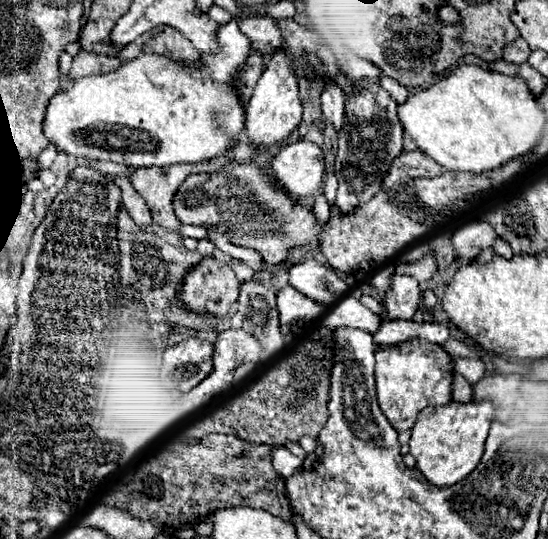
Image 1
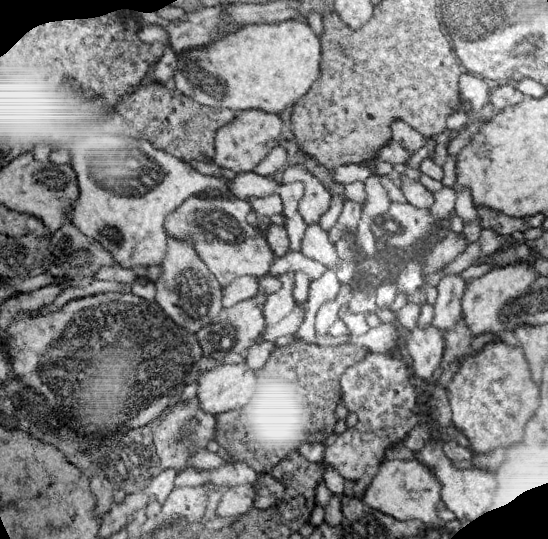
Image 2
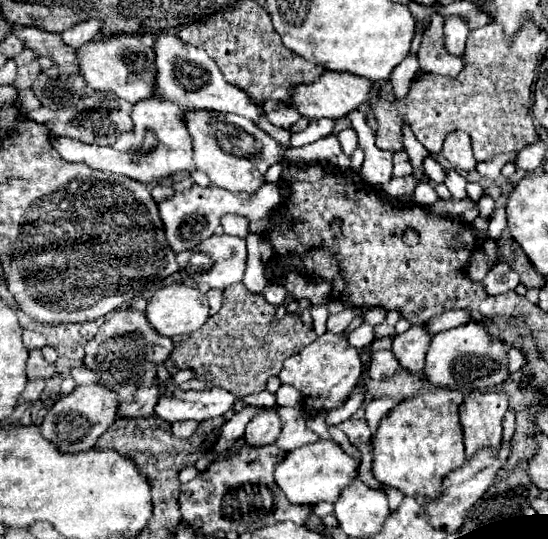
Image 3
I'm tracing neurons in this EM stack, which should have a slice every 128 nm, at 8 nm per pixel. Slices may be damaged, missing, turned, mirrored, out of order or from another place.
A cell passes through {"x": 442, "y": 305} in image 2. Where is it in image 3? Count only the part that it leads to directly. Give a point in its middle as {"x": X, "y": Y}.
{"x": 409, "y": 348}

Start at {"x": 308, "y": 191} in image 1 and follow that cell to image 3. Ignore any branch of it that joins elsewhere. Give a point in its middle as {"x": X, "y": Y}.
{"x": 337, "y": 94}

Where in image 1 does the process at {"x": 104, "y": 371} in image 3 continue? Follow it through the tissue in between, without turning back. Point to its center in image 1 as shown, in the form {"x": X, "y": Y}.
{"x": 184, "y": 366}

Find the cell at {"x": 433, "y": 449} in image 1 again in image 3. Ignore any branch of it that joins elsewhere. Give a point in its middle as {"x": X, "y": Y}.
{"x": 421, "y": 442}

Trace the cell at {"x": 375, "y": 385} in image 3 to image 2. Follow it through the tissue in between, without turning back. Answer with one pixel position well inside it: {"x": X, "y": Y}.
{"x": 461, "y": 345}

